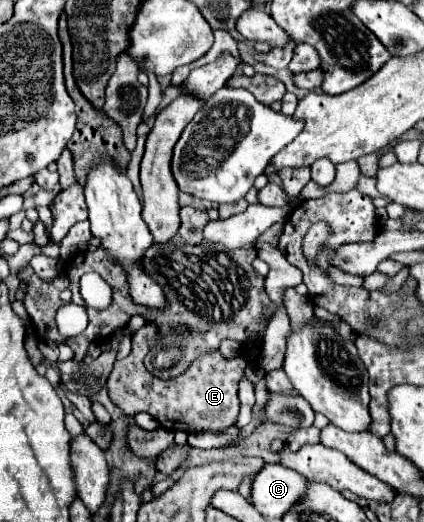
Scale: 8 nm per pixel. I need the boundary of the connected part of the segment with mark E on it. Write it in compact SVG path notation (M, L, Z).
M146 323L144 327L140 327L134 335L132 335L132 351L128 357L124 357L122 361L114 363L112 373L108 375L108 395L110 401L120 407L126 415L134 415L134 413L148 413L152 415L164 429L182 429L186 433L200 433L200 431L210 431L210 433L224 433L228 427L236 425L238 419L238 411L240 411L240 401L238 401L238 381L244 375L244 367L246 361L244 357L236 357L236 359L226 359L222 357L222 353L210 351L210 353L202 353L188 369L186 373L174 377L174 379L160 379L154 373L150 373L144 365L144 357L152 351L154 341L160 341L160 329L154 323Z

